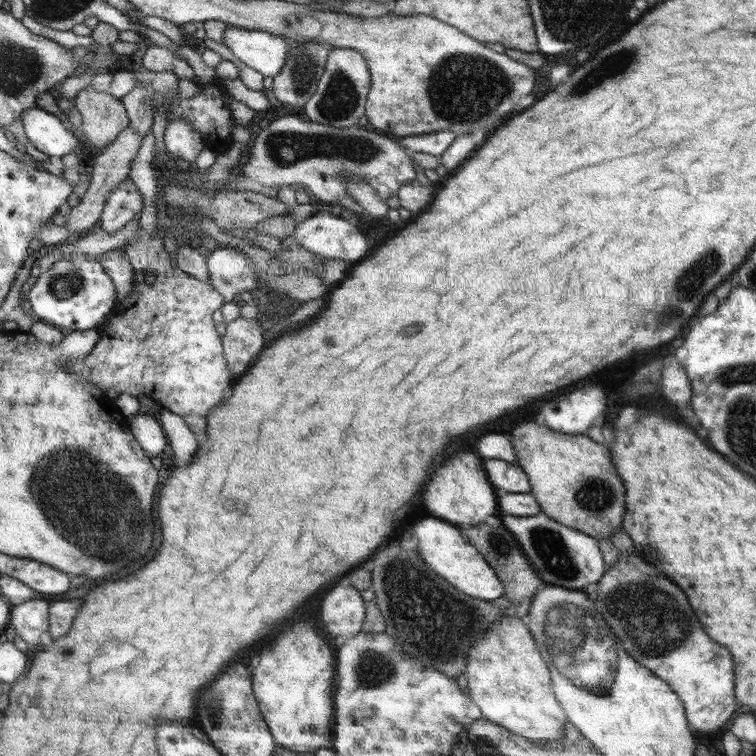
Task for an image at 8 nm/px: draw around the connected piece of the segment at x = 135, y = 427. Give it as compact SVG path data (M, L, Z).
M155 413L137 414L130 417L130 430L150 456L160 456L166 448L166 435Z

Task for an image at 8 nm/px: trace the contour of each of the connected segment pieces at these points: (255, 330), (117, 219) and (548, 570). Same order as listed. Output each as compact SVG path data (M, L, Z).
M244 317L227 323L222 344L230 372L235 379L236 376L242 376L252 366L252 362L256 362L256 356L264 350L264 327L260 319Z
M129 178L124 179L106 197L99 223L100 229L112 235L133 219L138 218L143 208L142 193L133 181Z
M542 512L530 517L503 515L498 521L514 534L518 544L533 563L533 568L547 584L582 591L584 586L600 582L608 570L596 539L580 530L569 528L560 521L554 521Z

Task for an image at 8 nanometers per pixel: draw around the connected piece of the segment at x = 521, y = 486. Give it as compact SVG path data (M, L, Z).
M483 458L486 472L494 486L506 492L528 494L532 491L532 482L528 474L518 464L510 464L504 460Z

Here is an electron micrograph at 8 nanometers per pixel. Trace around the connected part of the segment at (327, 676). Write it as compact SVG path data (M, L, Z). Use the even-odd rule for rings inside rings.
M300 618L288 630L278 634L268 646L260 650L260 664L254 668L254 696L260 704L262 716L269 724L277 744L294 752L316 752L319 748L332 749L332 726L334 726L334 674L336 656L329 636L322 636L312 618Z

